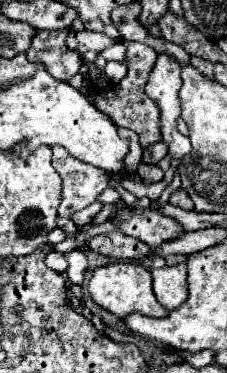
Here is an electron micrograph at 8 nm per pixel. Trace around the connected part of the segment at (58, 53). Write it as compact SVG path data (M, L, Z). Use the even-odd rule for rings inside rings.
M38 30L31 39L27 61L43 65L55 79L67 83L79 73L81 57L65 47L65 37L67 31Z

